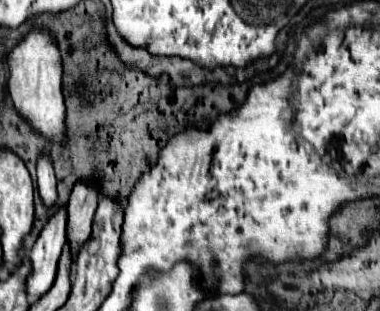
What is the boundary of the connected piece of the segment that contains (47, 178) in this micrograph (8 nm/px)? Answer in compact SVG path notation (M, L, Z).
M42 156L38 160L38 192L40 192L40 198L42 198L44 206L48 210L52 210L56 206L58 194L56 194L54 170L52 170L52 164L50 164L50 160L46 156Z

